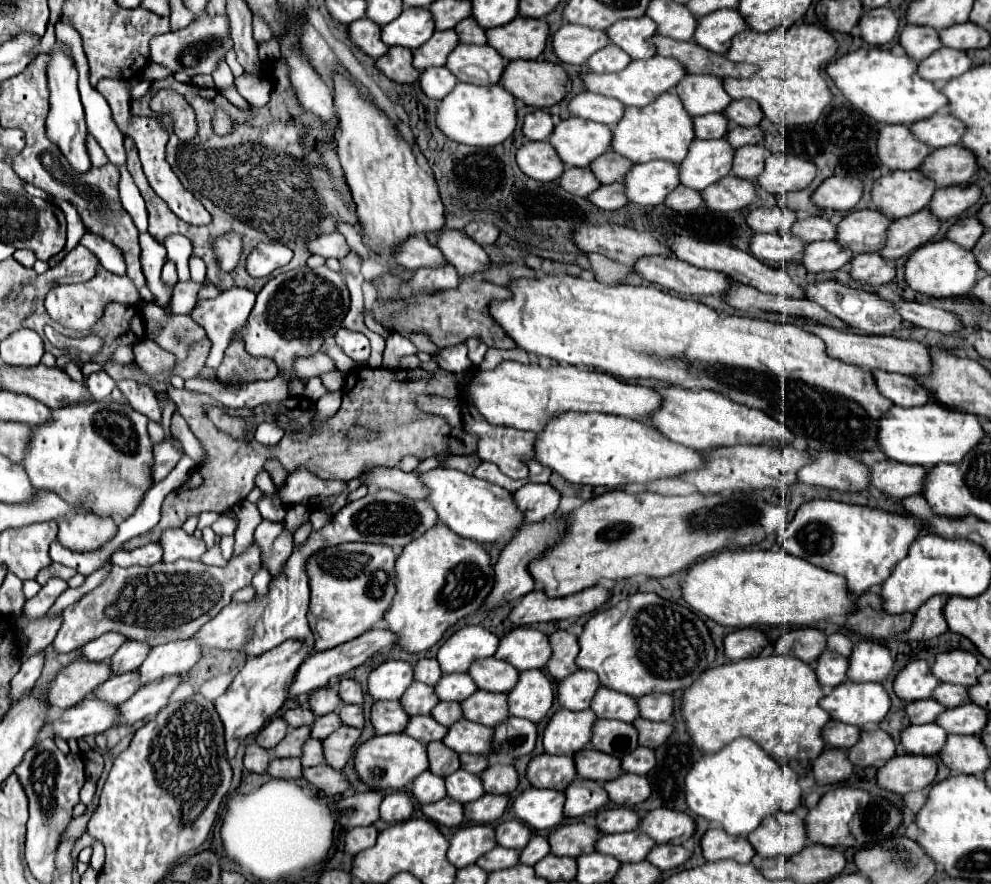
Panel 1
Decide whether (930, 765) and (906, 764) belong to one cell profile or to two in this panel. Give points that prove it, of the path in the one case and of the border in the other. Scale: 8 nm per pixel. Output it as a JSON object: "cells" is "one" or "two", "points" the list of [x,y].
{"cells":"one","points":[[918,770]]}

